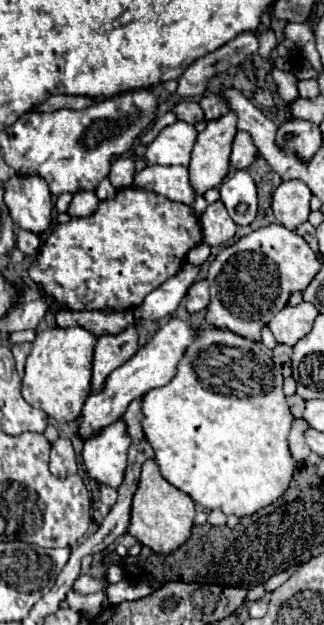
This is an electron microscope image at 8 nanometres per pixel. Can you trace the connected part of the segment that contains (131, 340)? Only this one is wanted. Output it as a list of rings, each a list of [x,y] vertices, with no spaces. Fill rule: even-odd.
[[[134,326],[126,328],[116,336],[110,336],[110,334],[100,336],[94,350],[92,392],[102,390],[108,374],[112,374],[126,360],[130,360],[136,354],[136,350],[138,350],[138,334]]]

